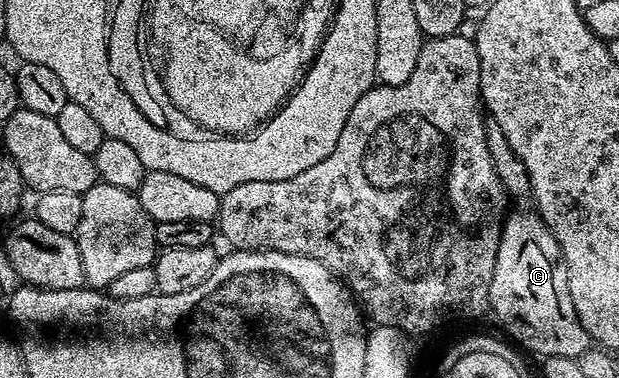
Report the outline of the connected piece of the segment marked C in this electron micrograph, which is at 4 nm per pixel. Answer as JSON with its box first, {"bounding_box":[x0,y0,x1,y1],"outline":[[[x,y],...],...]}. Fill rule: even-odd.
{"bounding_box":[489,212,592,359],"outline":[[[507,212],[502,222],[500,247],[496,251],[496,267],[490,284],[489,308],[492,313],[494,309],[503,327],[515,337],[513,340],[523,350],[531,349],[542,359],[577,359],[591,348],[592,342],[585,327],[578,321],[560,247],[537,212],[516,212],[520,213]]]}

